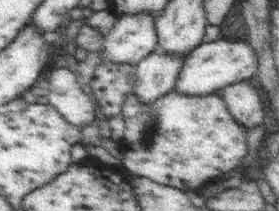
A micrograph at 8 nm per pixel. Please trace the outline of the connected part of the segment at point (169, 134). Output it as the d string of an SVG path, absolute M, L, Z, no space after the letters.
M176 90L162 98L144 104L133 92L126 94L122 104L125 129L120 148L124 153L121 160L136 176L174 188L195 190L202 184L180 184L180 182L206 182L236 168L248 154L246 130L236 124L220 94L186 96Z

